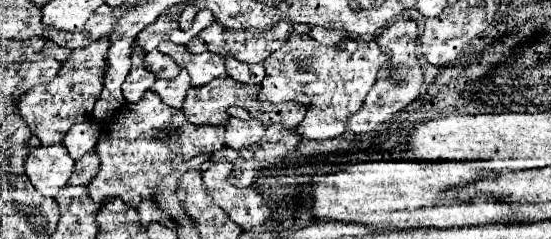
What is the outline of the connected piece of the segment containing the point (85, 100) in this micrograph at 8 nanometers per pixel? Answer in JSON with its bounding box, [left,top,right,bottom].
[19,37,109,145]

